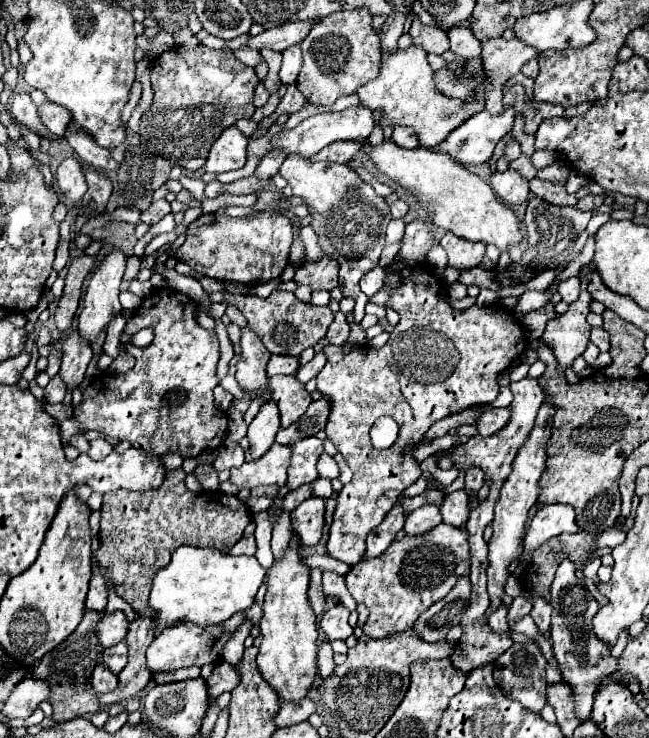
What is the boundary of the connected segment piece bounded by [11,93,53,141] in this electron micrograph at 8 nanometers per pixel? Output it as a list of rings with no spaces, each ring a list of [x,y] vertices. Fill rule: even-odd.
[[[27,93],[15,95],[15,97],[11,99],[11,117],[13,117],[19,125],[23,125],[23,127],[35,131],[37,135],[53,141],[51,133],[49,133],[49,131],[45,129],[45,125],[41,123],[41,119],[39,119],[39,115],[37,115],[37,109],[35,109],[35,105],[31,103],[31,99],[29,99]]]

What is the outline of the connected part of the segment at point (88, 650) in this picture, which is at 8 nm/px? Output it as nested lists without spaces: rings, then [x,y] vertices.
[[[85,611],[83,621],[79,627],[51,653],[47,653],[39,667],[31,673],[33,679],[41,679],[51,687],[51,703],[53,703],[53,717],[55,721],[69,721],[79,715],[97,713],[103,705],[97,701],[97,693],[91,687],[91,673],[99,663],[99,641],[95,633],[95,625],[103,619],[103,611]]]

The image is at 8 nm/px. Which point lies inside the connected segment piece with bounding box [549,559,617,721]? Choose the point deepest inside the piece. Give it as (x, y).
(583, 662)

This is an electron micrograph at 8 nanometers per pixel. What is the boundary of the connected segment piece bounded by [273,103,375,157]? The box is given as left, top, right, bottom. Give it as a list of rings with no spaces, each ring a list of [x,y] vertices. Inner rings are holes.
[[[359,103],[359,105],[349,107],[345,111],[339,111],[339,113],[317,113],[313,117],[307,117],[295,129],[279,133],[273,141],[273,147],[283,147],[287,153],[299,153],[303,157],[311,157],[311,155],[315,155],[315,151],[321,151],[325,145],[329,145],[333,141],[359,141],[359,143],[363,143],[371,135],[373,127],[375,127],[373,111],[367,109],[363,103]]]

